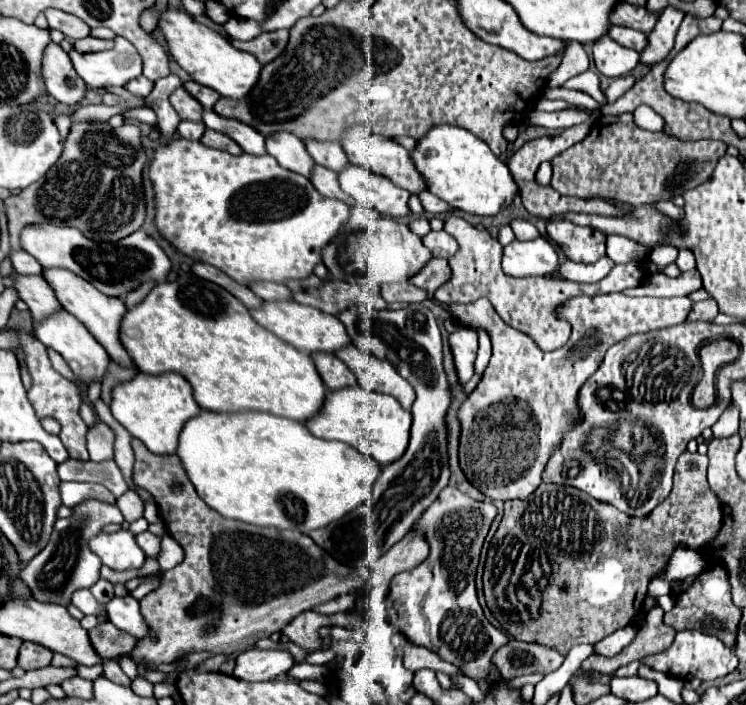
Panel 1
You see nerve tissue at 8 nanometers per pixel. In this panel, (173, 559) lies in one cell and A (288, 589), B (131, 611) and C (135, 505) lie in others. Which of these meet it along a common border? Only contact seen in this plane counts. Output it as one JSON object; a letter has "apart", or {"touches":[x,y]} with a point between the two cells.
{"A":{"touches":[180,546]},"B":"apart","C":"apart"}

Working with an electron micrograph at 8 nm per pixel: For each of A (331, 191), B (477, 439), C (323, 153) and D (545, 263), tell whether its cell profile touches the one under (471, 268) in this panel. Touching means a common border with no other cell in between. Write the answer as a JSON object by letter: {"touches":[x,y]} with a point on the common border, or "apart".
{"A":"apart","B":{"touches":[515,328]},"C":"apart","D":{"touches":[521,276]}}

